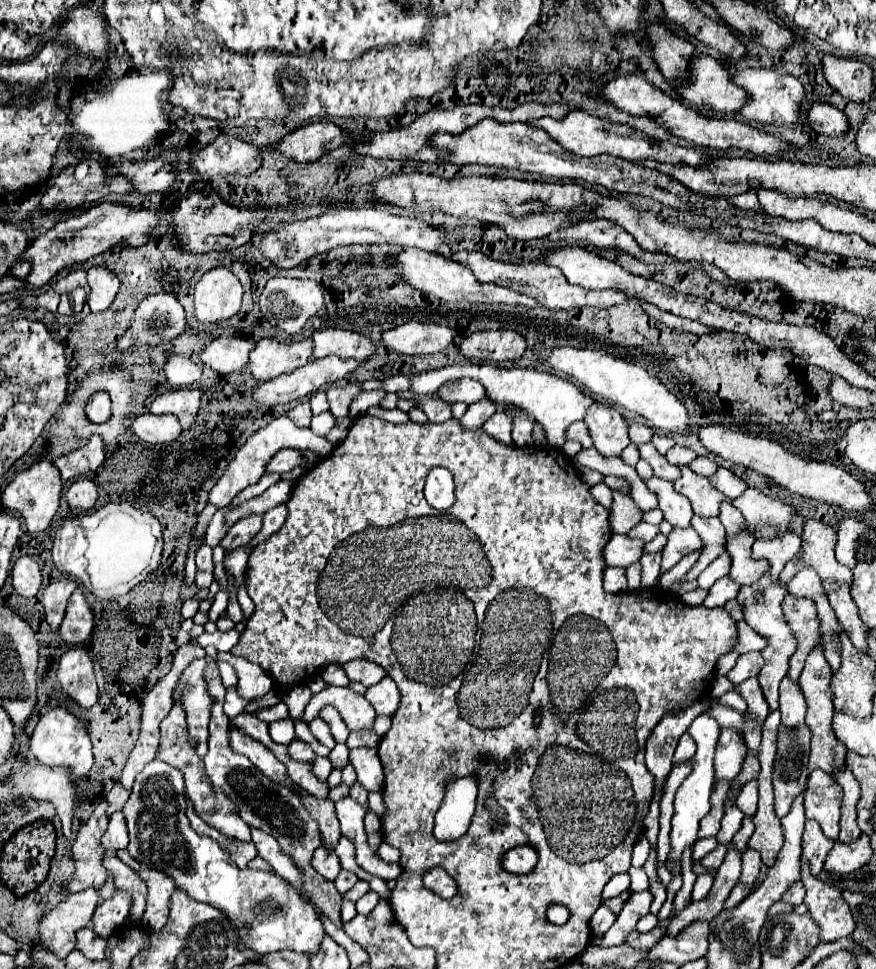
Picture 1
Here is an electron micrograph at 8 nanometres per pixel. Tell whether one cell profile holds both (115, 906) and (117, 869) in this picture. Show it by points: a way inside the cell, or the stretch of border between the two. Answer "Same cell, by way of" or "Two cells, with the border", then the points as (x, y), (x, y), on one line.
Two cells, with the border (117, 890), (125, 891), (126, 893), (129, 893), (129, 896), (131, 897), (132, 904), (128, 915), (128, 921)

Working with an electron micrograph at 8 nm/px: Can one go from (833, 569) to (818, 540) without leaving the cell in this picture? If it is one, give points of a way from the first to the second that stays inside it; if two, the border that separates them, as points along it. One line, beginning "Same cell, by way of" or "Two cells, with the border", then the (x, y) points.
Same cell, by way of (820, 556)

